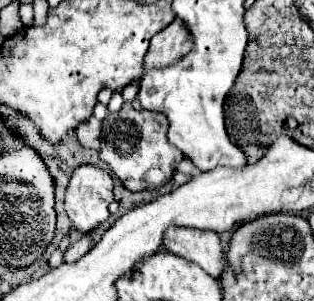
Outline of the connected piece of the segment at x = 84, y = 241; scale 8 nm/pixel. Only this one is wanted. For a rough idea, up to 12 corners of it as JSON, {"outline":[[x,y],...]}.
{"outline":[[83,235],[65,251],[65,263],[81,259],[91,249],[91,235]]}

